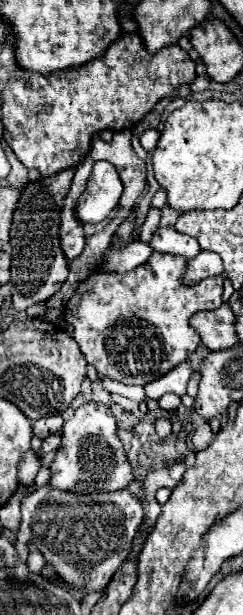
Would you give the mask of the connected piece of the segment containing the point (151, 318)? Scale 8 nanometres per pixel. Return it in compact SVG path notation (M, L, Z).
M152 254L146 264L138 266L126 274L110 274L104 270L94 270L86 282L82 282L74 296L64 306L64 320L74 326L74 340L78 342L84 358L92 364L98 374L118 380L122 384L148 384L180 362L184 362L198 346L200 336L190 326L190 318L200 310L216 310L222 304L222 284L224 278L206 278L196 286L182 286L182 276L186 272L186 260L172 254Z

